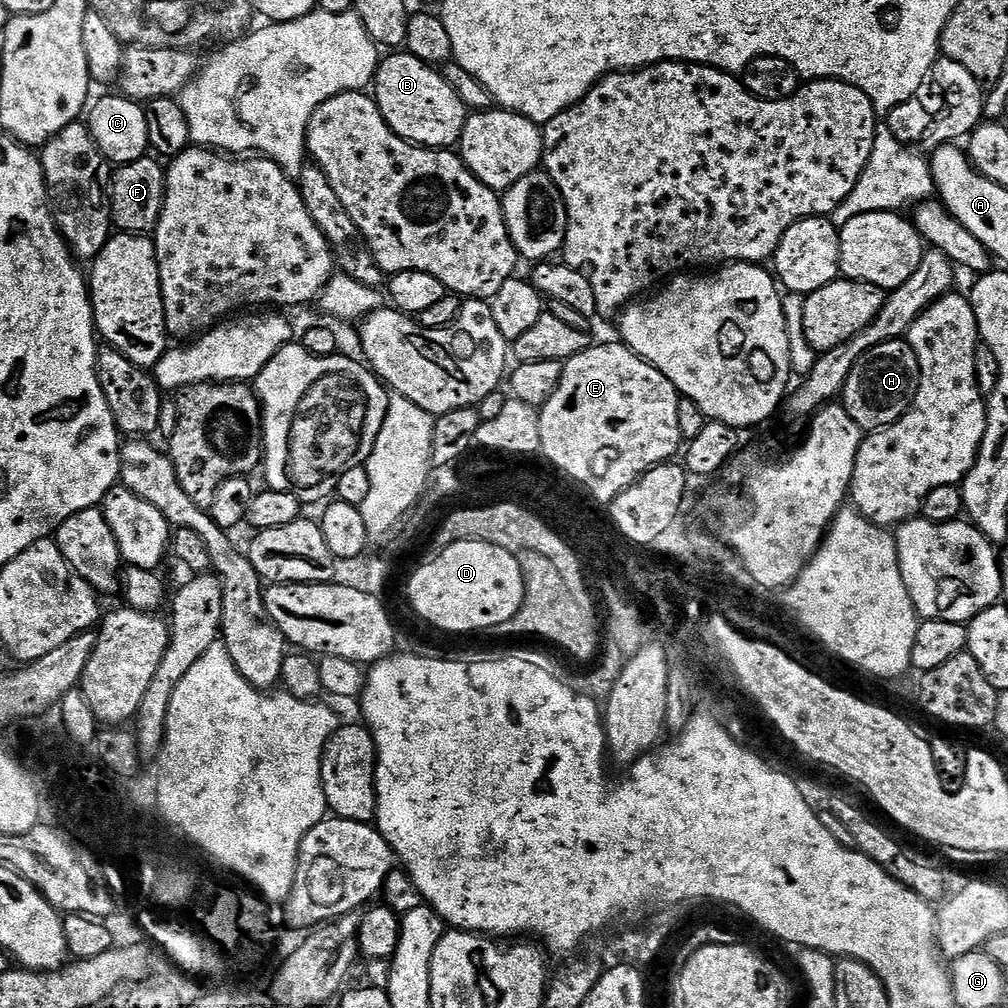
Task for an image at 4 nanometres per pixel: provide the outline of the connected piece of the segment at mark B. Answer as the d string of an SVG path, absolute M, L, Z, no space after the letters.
M388 54L380 64L380 69L374 72L374 99L380 107L380 113L385 122L403 140L409 140L411 144L419 144L422 148L435 148L448 150L459 145L460 135L464 129L464 121L468 119L469 109L458 98L458 94L445 82L443 75L433 65L423 64L418 58L407 54Z

